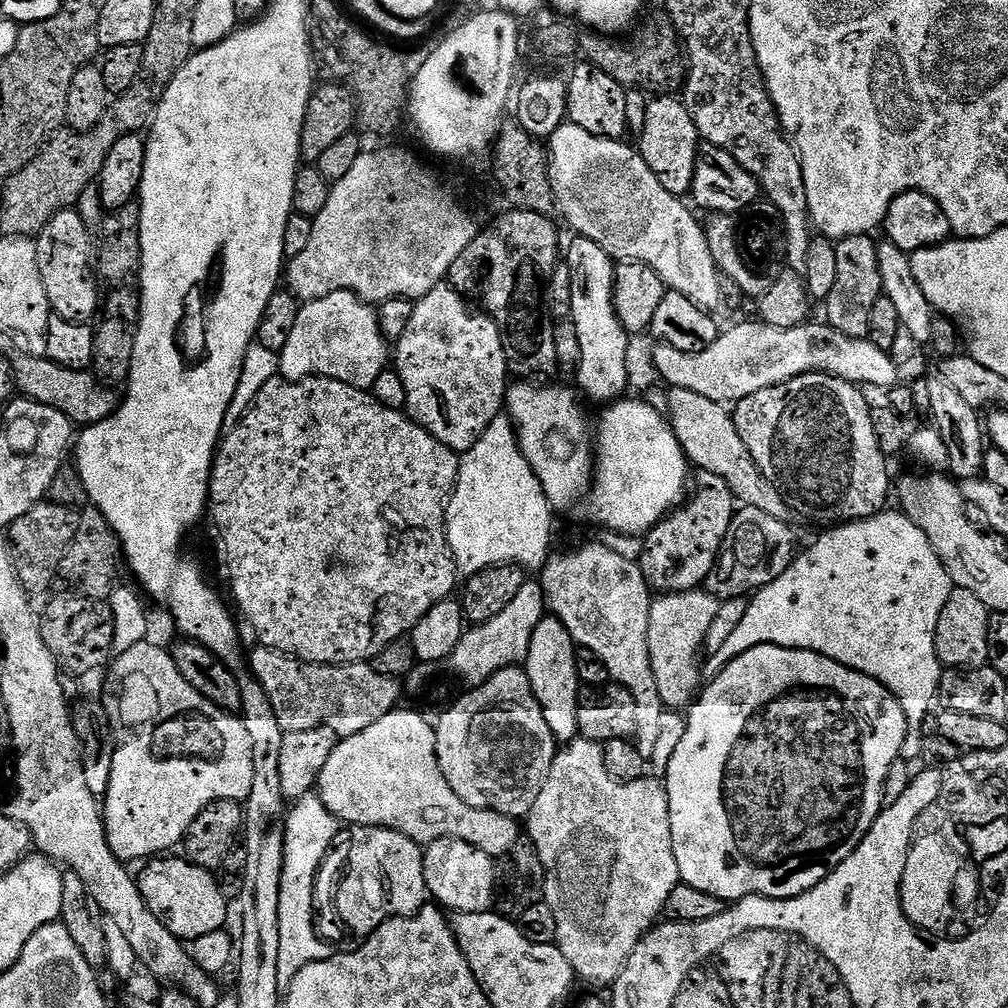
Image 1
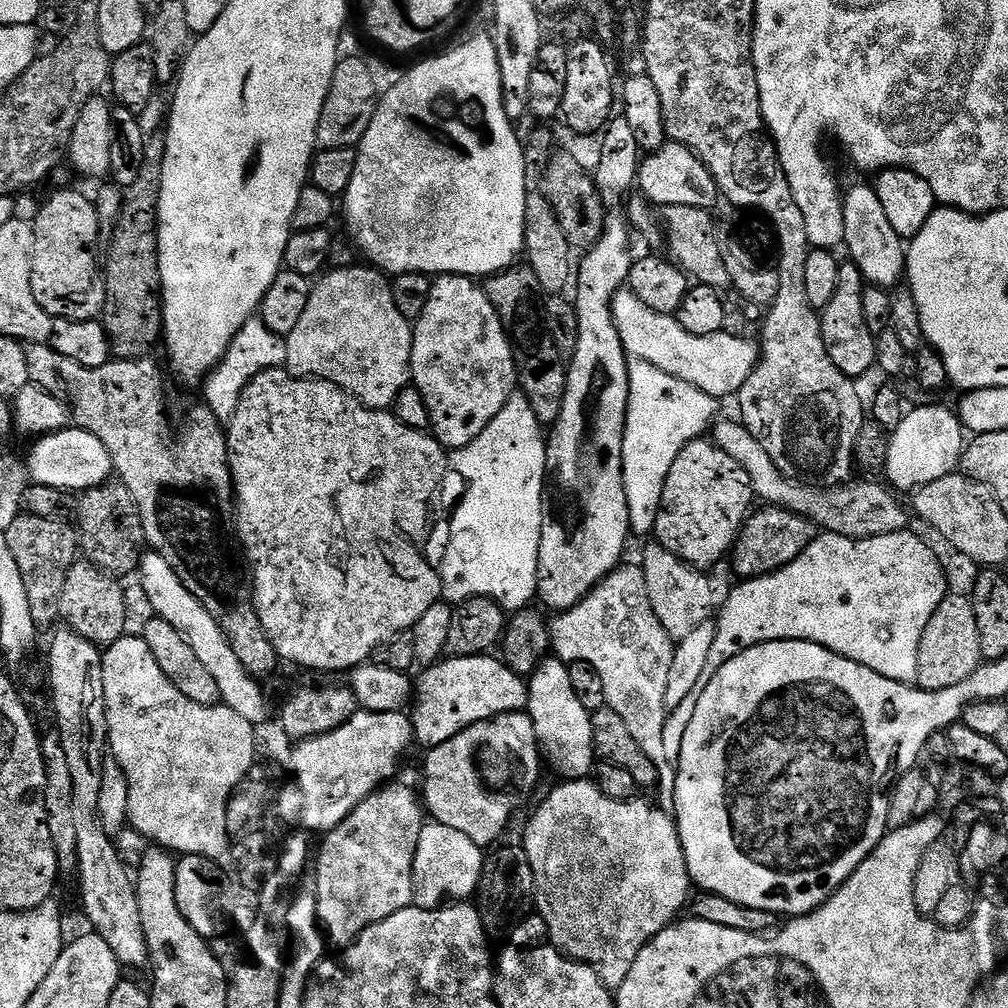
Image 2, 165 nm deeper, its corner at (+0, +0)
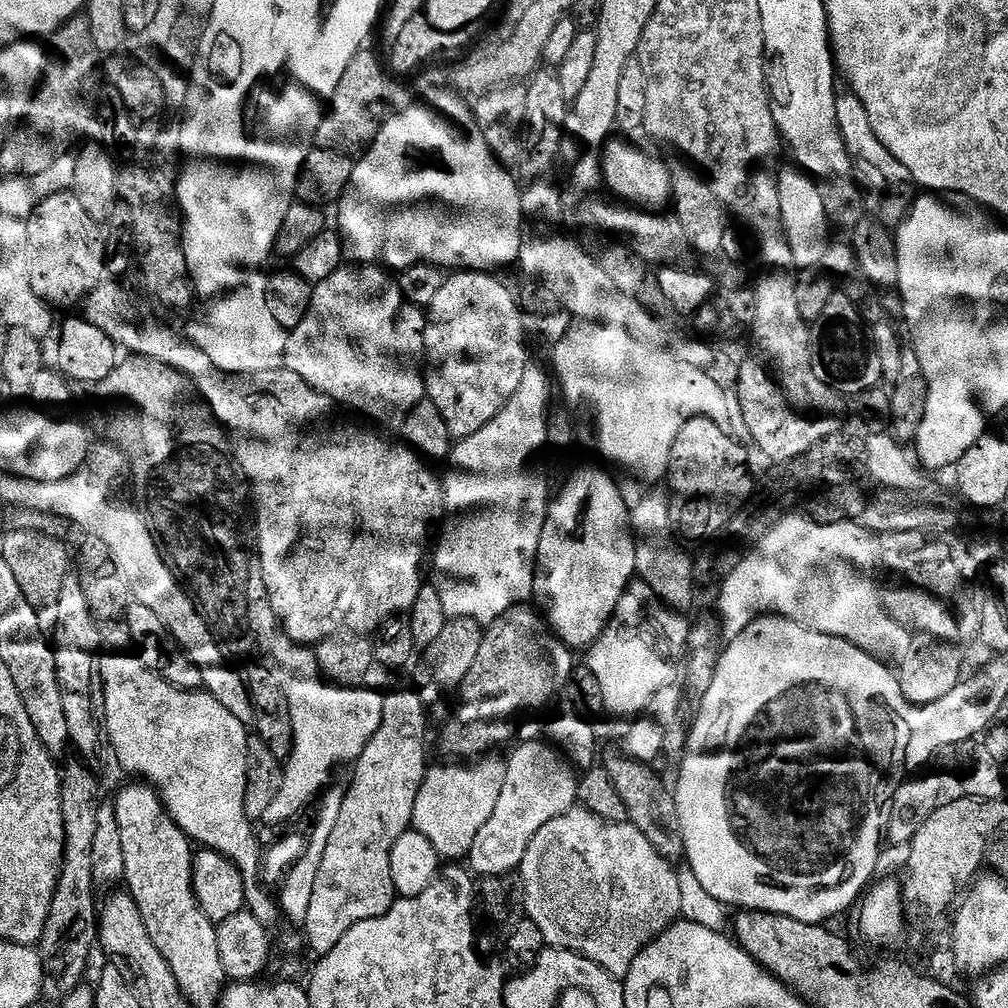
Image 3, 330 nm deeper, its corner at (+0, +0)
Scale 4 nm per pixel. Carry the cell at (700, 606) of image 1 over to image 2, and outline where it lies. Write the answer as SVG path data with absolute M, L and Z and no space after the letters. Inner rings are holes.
M655 542L649 544L649 548L644 552L644 560L642 559L646 578L646 594L650 598L650 606L662 630L667 632L669 640L678 642L686 638L690 630L702 626L702 622L706 622L713 615L712 584L704 577L707 575L701 569L685 564L660 544Z

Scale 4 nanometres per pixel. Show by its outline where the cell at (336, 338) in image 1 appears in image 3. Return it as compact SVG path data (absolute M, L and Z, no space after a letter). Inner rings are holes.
M342 266L337 272L330 274L330 278L315 285L312 289L310 310L306 310L306 318L302 318L302 322L298 322L298 326L289 331L284 367L294 374L298 374L298 378L302 378L310 386L314 386L314 390L326 394L337 405L345 404L346 407L353 408L354 411L361 412L362 415L369 416L372 420L400 422L410 414L410 410L414 410L414 406L418 406L418 402L422 402L426 398L424 390L424 366L426 363L424 358L424 325L426 316L421 309L405 298L399 283L393 277L391 280L387 275L391 276L380 266Z

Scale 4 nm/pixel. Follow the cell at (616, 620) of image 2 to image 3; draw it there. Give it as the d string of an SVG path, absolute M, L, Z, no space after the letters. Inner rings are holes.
M633 579L632 583L622 594L606 630L592 643L592 647L587 649L586 667L598 678L598 683L602 685L604 695L604 710L610 717L628 716L635 718L648 708L650 698L662 690L662 686L673 683L677 679L678 669L685 659L688 650L688 630L689 621L684 621L683 615L677 614L669 608L646 586L642 579Z

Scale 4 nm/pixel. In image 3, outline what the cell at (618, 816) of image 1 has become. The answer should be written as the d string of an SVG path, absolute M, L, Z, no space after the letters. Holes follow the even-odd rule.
M573 806L566 814L551 820L534 834L518 869L524 885L524 911L527 919L542 930L545 945L576 952L612 976L623 978L638 954L650 942L681 919L682 894L678 890L676 868L633 824L607 824L593 812Z

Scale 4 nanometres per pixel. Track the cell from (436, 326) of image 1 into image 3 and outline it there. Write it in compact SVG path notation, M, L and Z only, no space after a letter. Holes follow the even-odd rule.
M484 270L457 271L445 279L442 291L435 296L432 305L426 309L426 323L424 325L424 358L426 361L424 366L424 390L427 399L432 400L434 406L438 406L438 411L442 413L442 418L446 418L446 426L450 426L450 434L453 441L456 442L465 440L470 434L478 434L478 430L482 430L482 426L486 426L501 412L506 406L506 402L510 402L510 398L514 398L514 390L518 390L518 385L522 382L522 374L530 367L528 344L524 341L526 317L520 310L517 293L515 291L511 292L496 276L499 275L489 274Z

